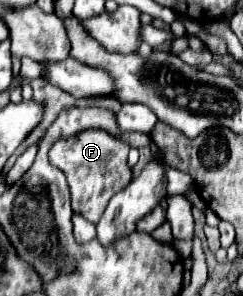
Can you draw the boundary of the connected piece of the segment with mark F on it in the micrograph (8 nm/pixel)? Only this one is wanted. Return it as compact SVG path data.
M101 129L81 131L79 135L61 139L51 147L51 163L65 171L67 183L71 187L73 211L77 215L83 215L87 221L95 225L99 223L109 199L121 189L125 189L133 179L133 171L127 165L127 153L127 143L115 139L113 135Z

